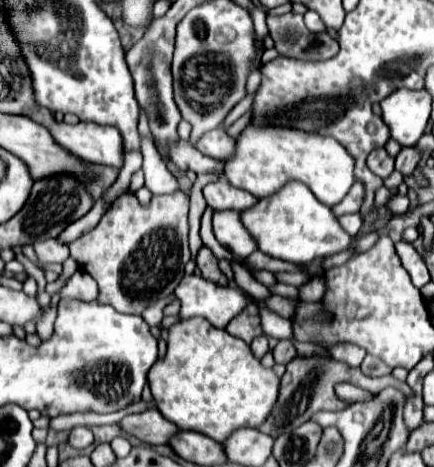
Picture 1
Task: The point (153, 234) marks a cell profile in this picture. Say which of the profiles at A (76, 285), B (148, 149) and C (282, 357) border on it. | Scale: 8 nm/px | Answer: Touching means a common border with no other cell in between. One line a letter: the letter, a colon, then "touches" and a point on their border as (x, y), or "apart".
A: touches (93, 280)
B: touches (166, 193)
C: apart

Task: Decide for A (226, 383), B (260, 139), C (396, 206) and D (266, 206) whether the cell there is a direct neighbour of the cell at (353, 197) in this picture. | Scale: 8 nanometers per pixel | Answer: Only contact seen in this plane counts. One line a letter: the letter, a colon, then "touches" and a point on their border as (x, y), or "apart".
A: apart
B: touches (345, 195)
C: apart
D: touches (334, 214)

